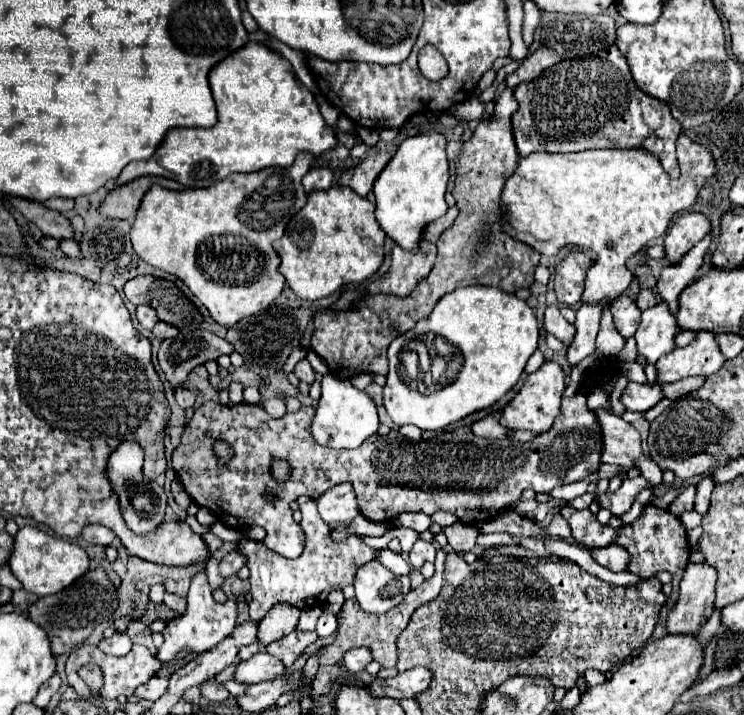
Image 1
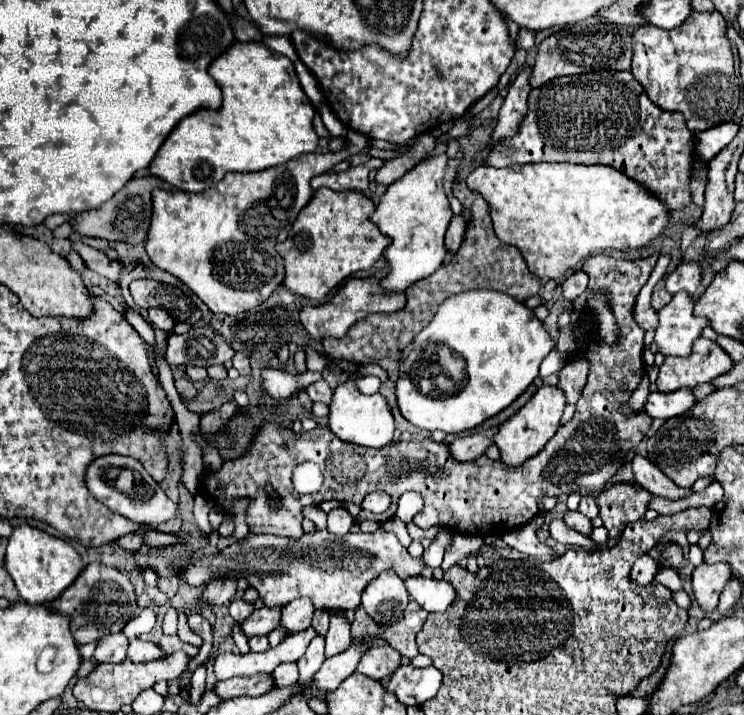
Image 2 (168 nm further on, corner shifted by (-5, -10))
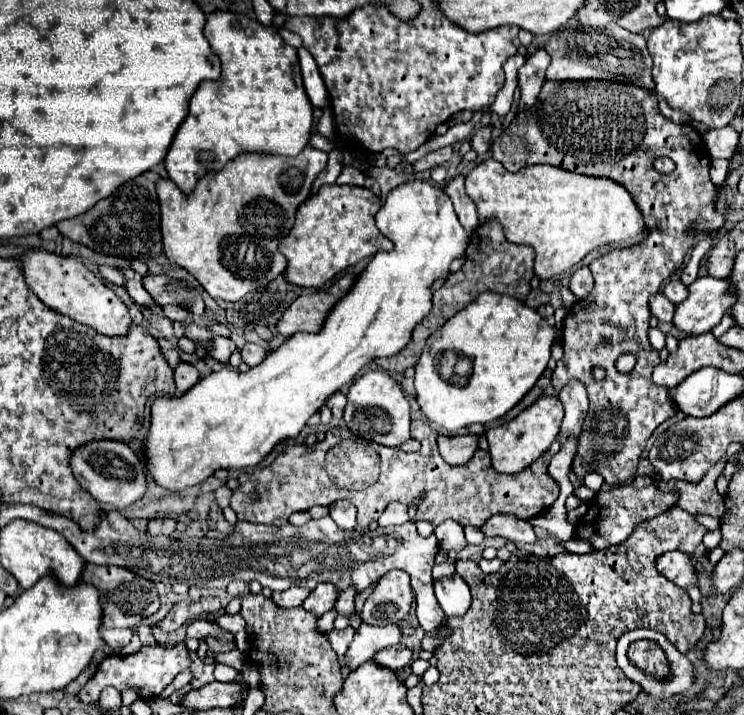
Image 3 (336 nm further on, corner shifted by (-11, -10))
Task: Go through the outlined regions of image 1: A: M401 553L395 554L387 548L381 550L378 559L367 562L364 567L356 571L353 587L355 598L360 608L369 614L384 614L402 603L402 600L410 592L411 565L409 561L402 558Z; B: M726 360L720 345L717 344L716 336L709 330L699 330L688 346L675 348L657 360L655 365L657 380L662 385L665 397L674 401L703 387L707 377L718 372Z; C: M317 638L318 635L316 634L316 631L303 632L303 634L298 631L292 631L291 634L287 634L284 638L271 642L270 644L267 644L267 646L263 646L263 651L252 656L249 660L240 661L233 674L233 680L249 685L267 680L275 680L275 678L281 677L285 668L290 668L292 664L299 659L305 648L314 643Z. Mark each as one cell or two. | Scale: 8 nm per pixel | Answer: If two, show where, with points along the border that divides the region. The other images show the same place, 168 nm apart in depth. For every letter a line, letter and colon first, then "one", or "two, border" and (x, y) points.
A: two, border (376, 560), (396, 575), (408, 576)
B: two, border (706, 377), (703, 375), (689, 375), (662, 385)
C: two, border (263, 651), (273, 655), (285, 667)

